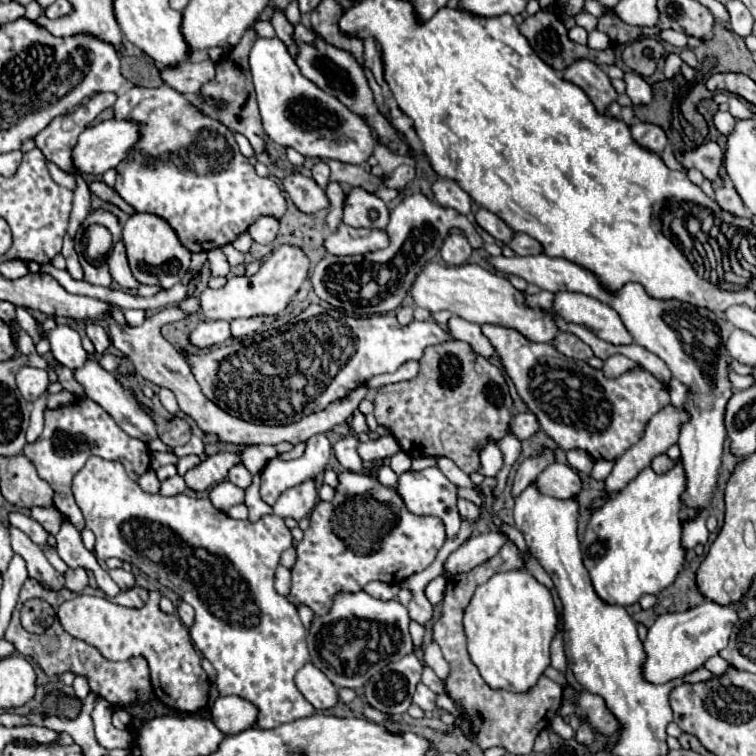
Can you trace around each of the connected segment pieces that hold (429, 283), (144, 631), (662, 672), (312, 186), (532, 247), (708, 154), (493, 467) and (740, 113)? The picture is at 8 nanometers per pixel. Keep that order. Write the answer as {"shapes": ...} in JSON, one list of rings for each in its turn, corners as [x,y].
{"shapes":[[[[429,261],[415,277],[411,285],[411,297],[417,307],[427,309],[429,313],[437,311],[451,311],[453,315],[471,321],[471,323],[493,323],[503,327],[513,327],[519,333],[523,333],[527,339],[537,343],[551,343],[555,345],[563,355],[579,361],[591,359],[591,347],[585,345],[579,337],[571,333],[561,333],[553,319],[549,315],[543,315],[539,309],[527,309],[523,305],[523,293],[517,291],[503,275],[495,275],[485,271],[479,265],[459,265],[459,267],[445,267],[441,263]]],[[[151,591],[149,601],[143,607],[133,609],[115,605],[105,597],[77,595],[57,609],[57,617],[69,635],[97,647],[111,661],[117,661],[117,653],[143,655],[151,669],[153,693],[167,707],[181,713],[195,713],[207,705],[209,693],[209,681],[201,669],[201,655],[191,643],[189,629],[185,629],[175,613],[163,613],[159,609],[159,599],[161,595]]],[[[743,593],[739,601],[729,605],[719,605],[707,599],[701,605],[687,609],[683,613],[665,613],[657,617],[657,621],[651,625],[647,633],[645,647],[651,647],[651,649],[645,653],[643,679],[653,685],[663,685],[703,667],[707,659],[711,659],[721,649],[727,647],[731,629],[739,621],[739,611],[745,607],[747,599],[749,599],[749,593]]],[[[291,173],[283,179],[283,189],[303,213],[315,213],[327,207],[325,191],[311,177],[305,177],[301,173]]],[[[515,233],[515,237],[507,243],[517,255],[539,255],[543,249],[541,249],[541,245],[533,239],[533,237],[529,237],[529,235],[525,235],[525,233]]],[[[705,143],[693,151],[677,155],[685,169],[699,169],[707,179],[715,179],[719,175],[719,167],[723,163],[723,149],[717,143]]],[[[487,443],[481,451],[487,451],[487,477],[495,477],[501,469],[501,451],[495,443]]],[[[729,95],[729,113],[733,115],[733,117],[739,117],[739,119],[745,119],[747,115],[753,115],[751,111],[749,111],[749,107],[737,97],[737,95]]]]}

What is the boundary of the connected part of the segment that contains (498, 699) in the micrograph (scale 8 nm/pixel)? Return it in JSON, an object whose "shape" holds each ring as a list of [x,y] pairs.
{"shape":[[[507,541],[507,545],[495,555],[493,559],[485,561],[483,565],[467,571],[467,573],[457,573],[447,579],[447,589],[443,597],[443,609],[441,617],[433,623],[433,641],[441,647],[443,657],[451,665],[449,677],[445,679],[445,691],[447,695],[459,705],[461,717],[465,717],[471,725],[471,733],[477,739],[481,749],[489,747],[505,747],[513,755],[529,755],[533,751],[533,741],[535,737],[551,723],[551,719],[557,715],[561,703],[563,703],[563,687],[549,677],[541,675],[537,685],[531,687],[525,693],[511,693],[505,689],[491,689],[471,663],[467,655],[467,645],[465,645],[465,635],[463,635],[463,611],[467,603],[471,601],[471,595],[477,585],[485,583],[499,571],[511,571],[519,569],[523,565],[521,553],[517,551],[513,541]]]}

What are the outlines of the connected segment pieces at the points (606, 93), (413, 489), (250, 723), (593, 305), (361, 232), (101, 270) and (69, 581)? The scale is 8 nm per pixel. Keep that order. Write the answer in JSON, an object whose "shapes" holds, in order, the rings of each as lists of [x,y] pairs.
{"shapes":[[[[575,61],[563,71],[563,79],[581,87],[599,113],[605,113],[605,107],[617,99],[609,77],[591,61]]],[[[437,467],[403,473],[397,483],[397,491],[403,495],[403,501],[411,513],[435,515],[443,519],[447,537],[457,537],[461,517],[457,511],[455,485]]],[[[237,695],[219,697],[211,707],[211,719],[225,735],[235,735],[249,727],[255,727],[257,717],[259,709],[251,701]]],[[[559,291],[553,299],[553,311],[565,321],[585,325],[599,339],[613,345],[631,345],[633,337],[623,325],[619,313],[607,303],[583,293]]],[[[345,223],[339,225],[335,235],[325,237],[325,247],[333,255],[359,255],[377,249],[385,249],[389,245],[389,237],[385,229],[355,229]]],[[[79,253],[79,261],[83,265],[85,281],[87,283],[91,283],[91,285],[103,285],[103,287],[109,287],[111,285],[111,275],[109,275],[107,263],[101,263],[101,265],[87,263],[87,257],[83,253]]],[[[83,567],[77,569],[67,569],[65,573],[65,587],[79,593],[87,585],[87,571]]]]}

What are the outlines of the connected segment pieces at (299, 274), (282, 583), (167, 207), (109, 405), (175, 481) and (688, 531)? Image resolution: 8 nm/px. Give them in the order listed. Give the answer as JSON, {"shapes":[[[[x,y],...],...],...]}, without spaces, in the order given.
{"shapes":[[[[283,245],[271,255],[269,261],[261,265],[261,269],[253,277],[231,277],[227,279],[227,285],[221,289],[207,287],[199,297],[201,313],[205,315],[205,319],[225,319],[225,321],[251,315],[265,315],[265,317],[277,315],[285,309],[289,299],[307,279],[307,269],[309,269],[309,259],[305,257],[305,253],[297,247]]],[[[279,565],[277,567],[277,573],[275,573],[275,589],[281,593],[281,595],[287,595],[289,593],[289,585],[291,585],[291,573],[287,567]]],[[[131,85],[127,87],[127,91],[119,93],[113,109],[115,119],[127,117],[143,125],[141,141],[131,149],[131,155],[117,167],[115,191],[135,211],[147,211],[165,219],[189,251],[209,251],[231,243],[239,233],[247,231],[247,227],[261,215],[273,215],[277,219],[283,215],[285,197],[279,185],[255,173],[249,159],[241,155],[233,133],[221,121],[209,115],[199,115],[199,111],[191,107],[191,101],[169,85]]],[[[87,359],[87,363],[85,363],[83,367],[73,369],[73,377],[75,377],[75,381],[85,389],[85,395],[87,395],[91,401],[95,401],[97,405],[101,405],[101,407],[117,421],[117,425],[119,425],[125,433],[129,433],[131,437],[137,437],[137,439],[141,439],[141,441],[151,441],[151,439],[157,437],[153,419],[147,419],[147,415],[143,415],[143,411],[139,411],[139,401],[135,399],[135,395],[133,395],[129,389],[125,389],[125,387],[115,379],[113,373],[101,369],[97,361]]],[[[181,475],[169,477],[169,479],[165,479],[165,481],[161,483],[161,493],[163,493],[163,495],[179,495],[179,493],[183,493],[185,489],[187,489],[187,485],[185,485],[185,479],[183,479]]],[[[703,511],[703,515],[699,515],[699,519],[695,519],[695,523],[687,523],[687,527],[683,527],[683,547],[693,549],[695,545],[705,545],[709,531],[705,527],[705,519],[707,519],[707,511]]]]}

